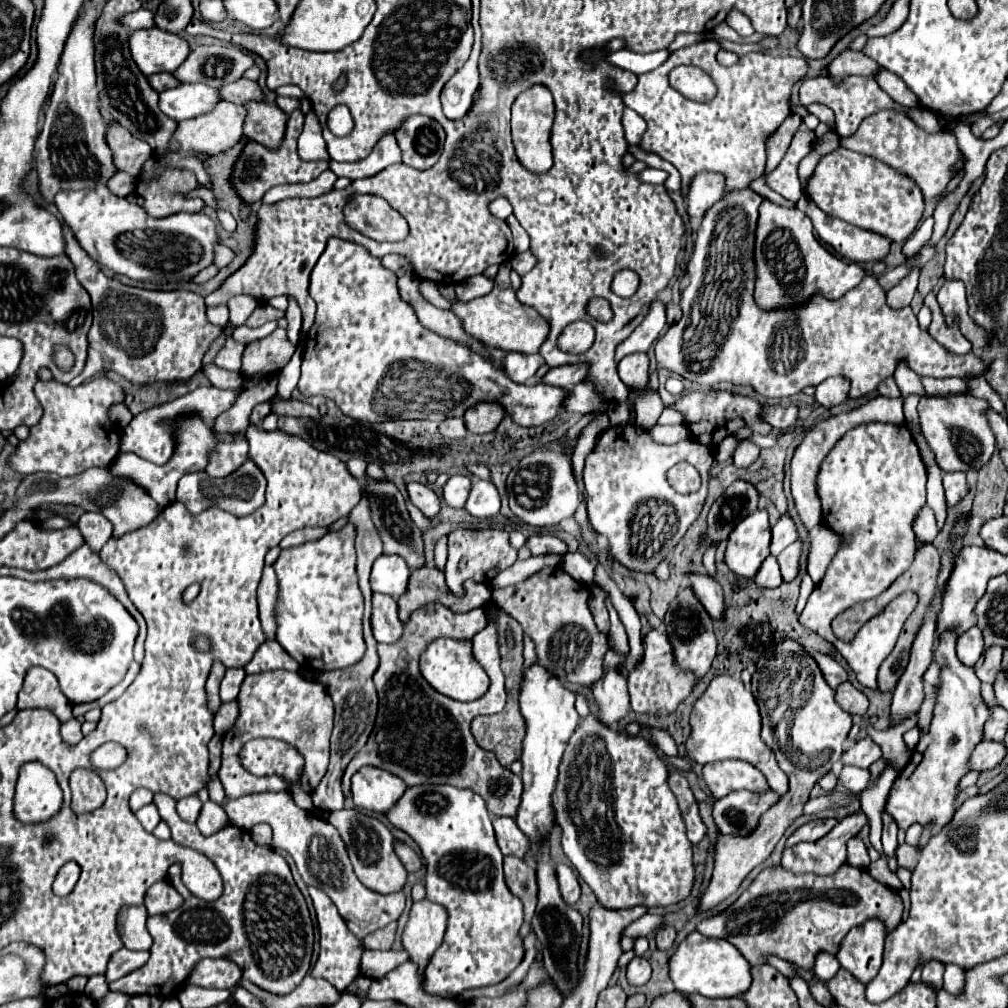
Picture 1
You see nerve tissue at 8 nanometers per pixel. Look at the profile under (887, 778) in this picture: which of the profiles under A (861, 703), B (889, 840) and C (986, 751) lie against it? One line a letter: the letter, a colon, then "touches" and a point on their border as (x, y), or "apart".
A: apart
B: touches (881, 833)
C: apart

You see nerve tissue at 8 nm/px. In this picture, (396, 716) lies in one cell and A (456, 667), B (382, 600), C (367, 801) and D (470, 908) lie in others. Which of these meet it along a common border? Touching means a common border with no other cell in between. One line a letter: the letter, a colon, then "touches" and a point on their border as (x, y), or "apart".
A: touches (474, 660)
B: touches (395, 640)
C: touches (378, 768)
D: touches (458, 788)

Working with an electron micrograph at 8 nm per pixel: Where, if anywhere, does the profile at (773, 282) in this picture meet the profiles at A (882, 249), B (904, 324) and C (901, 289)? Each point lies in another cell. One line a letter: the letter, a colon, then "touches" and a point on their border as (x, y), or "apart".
A: touches (811, 223)
B: touches (787, 307)
C: apart

